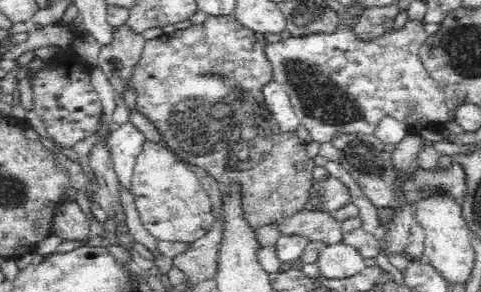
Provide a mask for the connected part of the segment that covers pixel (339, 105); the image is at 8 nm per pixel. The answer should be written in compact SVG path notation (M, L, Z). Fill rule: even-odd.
M340 21L336 35L311 35L307 38L291 35L276 43L268 42L265 45L266 55L272 64L274 80L283 84L289 92L290 104L300 125L309 131L313 142L333 142L343 134L373 135L383 115L391 115L405 125L422 121L427 127L438 130L445 127L451 110L447 107L445 96L437 82L427 74L420 59L423 43L429 37L424 30L426 26L424 21L411 21L401 29L389 29L388 33L373 41L357 41L354 27L346 27Z

